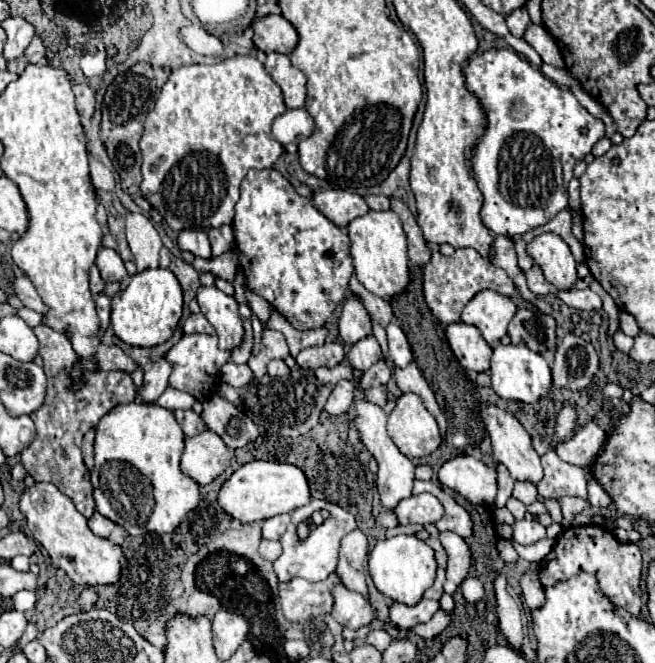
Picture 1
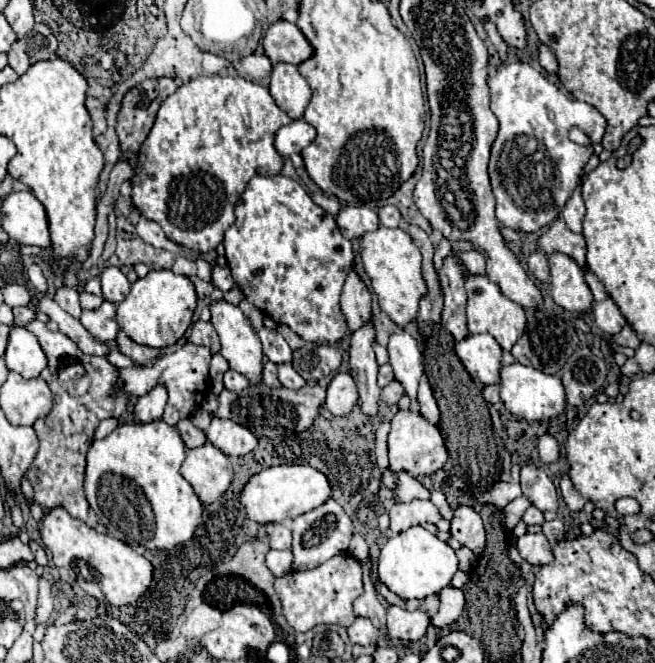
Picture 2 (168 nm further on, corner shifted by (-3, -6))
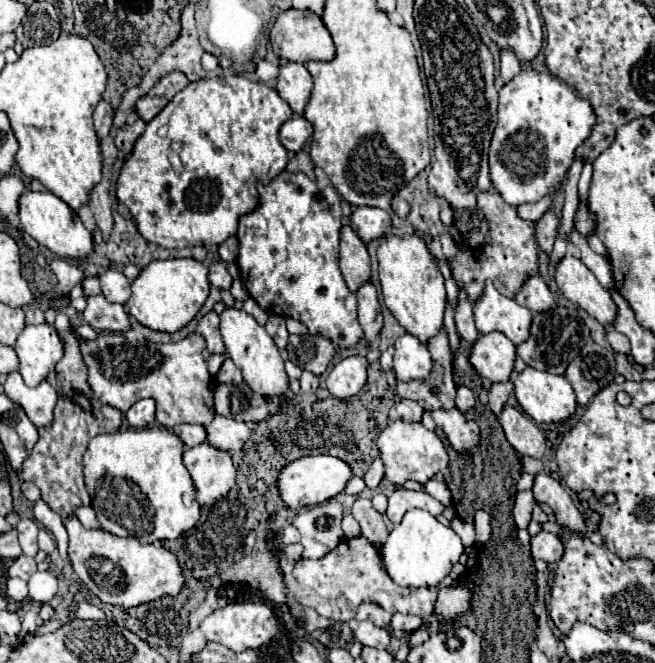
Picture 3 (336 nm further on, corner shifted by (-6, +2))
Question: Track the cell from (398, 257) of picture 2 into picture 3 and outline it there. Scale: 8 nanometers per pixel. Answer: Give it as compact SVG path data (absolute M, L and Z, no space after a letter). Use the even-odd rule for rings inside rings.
M388 232L378 248L378 262L382 296L388 310L408 334L416 336L422 344L428 344L428 340L434 338L442 328L442 318L446 310L446 288L444 276L438 264L428 254L424 240L416 234L408 238L398 238Z

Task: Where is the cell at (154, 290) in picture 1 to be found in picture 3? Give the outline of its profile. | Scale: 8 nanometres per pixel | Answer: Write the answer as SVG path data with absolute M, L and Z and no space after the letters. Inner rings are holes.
M172 258L172 260L154 260L150 262L140 276L132 282L132 296L126 302L126 310L140 324L160 330L176 332L184 328L202 308L210 292L208 266L194 258Z

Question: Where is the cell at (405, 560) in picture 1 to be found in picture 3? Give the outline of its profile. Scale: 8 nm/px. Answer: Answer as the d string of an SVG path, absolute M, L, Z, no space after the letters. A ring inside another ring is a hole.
M408 510L382 546L382 558L388 576L400 586L414 588L436 586L438 582L442 582L450 574L452 566L458 562L462 552L464 546L458 534L424 510Z

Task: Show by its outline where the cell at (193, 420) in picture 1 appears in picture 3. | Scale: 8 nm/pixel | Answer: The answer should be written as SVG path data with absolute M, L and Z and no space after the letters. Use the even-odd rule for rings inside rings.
M178 424L172 430L186 446L198 446L206 442L206 430L200 424Z

